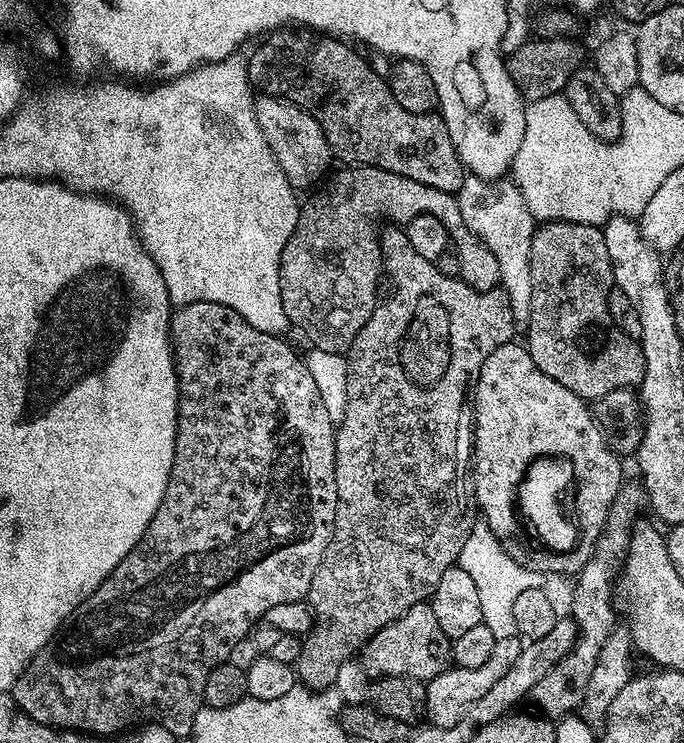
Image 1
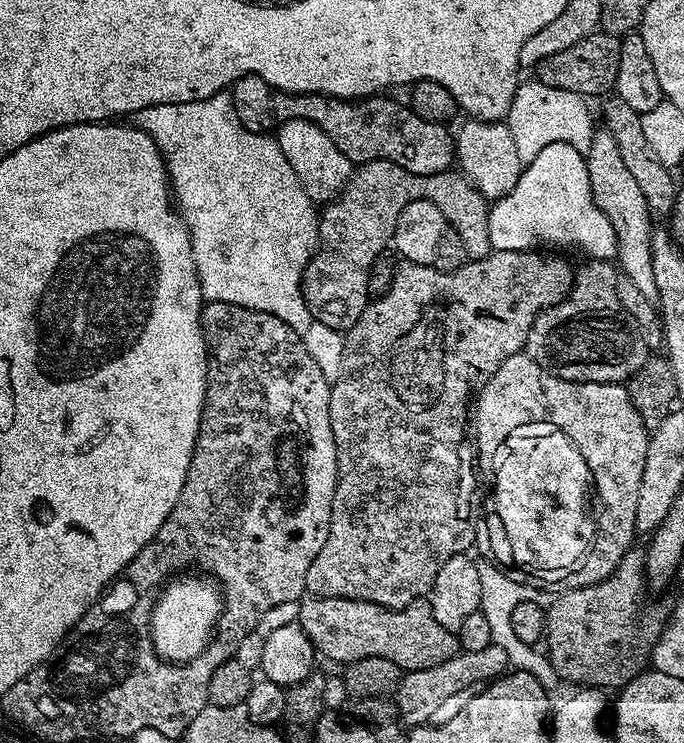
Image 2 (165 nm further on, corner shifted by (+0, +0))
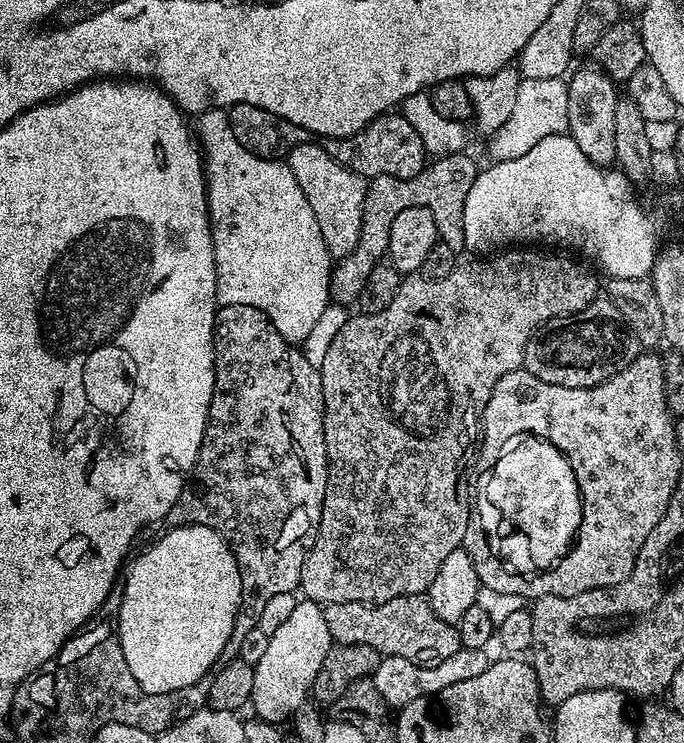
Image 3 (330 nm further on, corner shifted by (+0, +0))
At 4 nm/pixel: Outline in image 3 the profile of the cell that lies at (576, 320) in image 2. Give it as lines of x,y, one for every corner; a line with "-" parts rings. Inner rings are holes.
598,298
573,316
554,318
538,332
533,332
524,351
524,371
554,386
593,388
618,374
636,356
641,355
640,343
632,337
620,317
618,306
607,298

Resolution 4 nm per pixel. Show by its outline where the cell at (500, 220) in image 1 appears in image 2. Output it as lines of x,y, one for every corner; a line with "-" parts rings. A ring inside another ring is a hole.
479,118
467,119
459,132
457,130
454,138
454,158
459,171
467,176
468,181
489,202
508,196
510,190
514,190
525,166
525,161
522,161
515,149
514,138
507,123

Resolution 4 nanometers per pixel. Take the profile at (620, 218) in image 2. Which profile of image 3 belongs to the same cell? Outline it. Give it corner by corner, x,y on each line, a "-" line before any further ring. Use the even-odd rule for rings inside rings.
599,67
577,70
571,73
573,76
567,81
567,133
586,158
600,167
607,167
616,159
615,119
620,99
619,93
616,94
617,85

